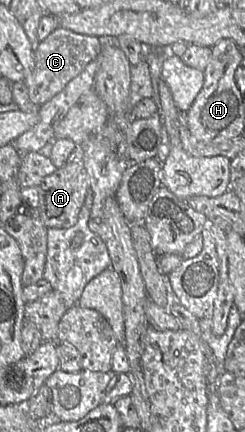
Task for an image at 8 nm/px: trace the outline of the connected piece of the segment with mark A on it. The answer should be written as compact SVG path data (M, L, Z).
M72 162L38 185L39 213L47 228L68 229L74 226L90 191L90 180L83 162Z

